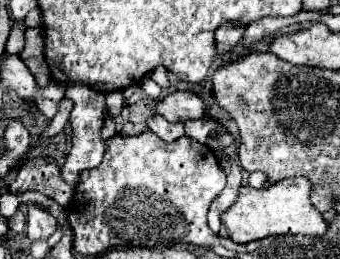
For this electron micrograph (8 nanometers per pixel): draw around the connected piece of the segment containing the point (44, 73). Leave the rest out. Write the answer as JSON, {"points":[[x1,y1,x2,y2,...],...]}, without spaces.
{"points":[[27,28,25,30,25,48,19,56,23,58,23,62,33,72,33,76,39,84,47,84,51,80,49,64,47,64,43,50,45,50,43,30,41,28]]}

